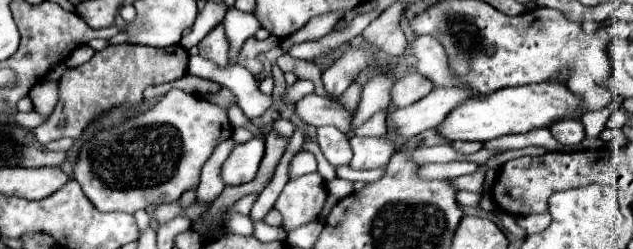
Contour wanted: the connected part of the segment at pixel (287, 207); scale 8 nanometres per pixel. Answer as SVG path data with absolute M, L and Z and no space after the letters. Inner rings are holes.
M307 173L285 185L275 209L283 215L283 229L297 229L315 219L327 197L327 183L319 173Z

